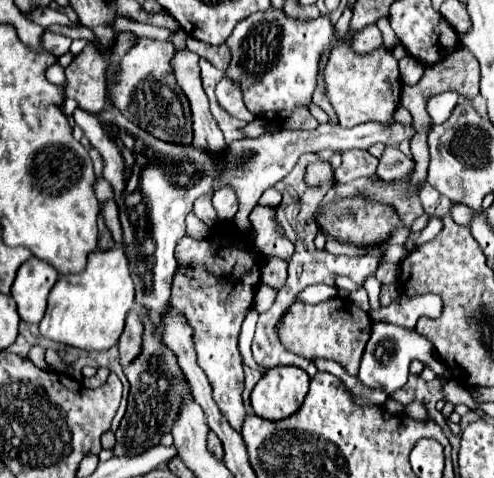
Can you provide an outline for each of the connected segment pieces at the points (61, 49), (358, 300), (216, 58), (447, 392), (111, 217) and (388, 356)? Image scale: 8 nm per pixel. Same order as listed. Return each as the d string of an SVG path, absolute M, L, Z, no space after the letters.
M46 30L46 32L42 34L42 48L46 48L46 50L48 50L50 54L54 54L54 56L66 54L68 48L70 48L70 44L72 44L70 38L58 36L58 34L50 32L50 30Z
M361 287L357 291L350 293L348 295L348 299L352 300L354 304L358 304L358 306L360 306L360 308L362 308L364 312L368 312L368 310L370 310L370 304L368 304L368 294L363 287Z
M188 38L186 44L188 44L188 48L190 48L194 54L198 54L200 58L206 58L206 60L212 62L218 70L222 70L222 72L228 70L228 66L230 66L230 64L228 64L228 62L230 62L230 50L228 50L226 44L222 44L222 46L210 46L210 44L202 44L202 42L194 40L194 38Z
M448 380L444 384L444 400L446 402L452 402L452 404L466 404L470 410L474 410L478 406L474 402L472 394L464 386L460 386L456 380Z
M114 200L104 202L104 206L102 206L102 216L104 216L106 226L110 228L110 232L112 232L112 236L114 236L114 242L116 242L116 244L122 244L122 242L124 242L124 240L122 240L122 224L120 224L118 206L116 206Z
M374 324L372 326L372 336L370 336L370 340L366 344L366 350L364 350L364 356L362 356L358 378L370 388L380 388L380 390L386 390L388 394L392 394L392 390L398 390L406 384L408 374L410 374L408 366L410 366L412 360L421 361L424 367L430 368L440 379L452 375L452 372L440 360L432 342L426 336L418 334L416 330L396 326L396 324Z

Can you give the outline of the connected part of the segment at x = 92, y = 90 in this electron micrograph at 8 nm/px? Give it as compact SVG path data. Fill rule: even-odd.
M86 44L66 68L66 96L74 98L90 114L102 112L106 106L106 68L108 58L102 54L102 48Z

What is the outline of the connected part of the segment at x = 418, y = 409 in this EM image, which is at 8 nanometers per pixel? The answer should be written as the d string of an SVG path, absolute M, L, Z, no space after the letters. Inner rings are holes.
M413 402L405 407L406 415L416 421L425 421L430 418L427 409L418 402Z

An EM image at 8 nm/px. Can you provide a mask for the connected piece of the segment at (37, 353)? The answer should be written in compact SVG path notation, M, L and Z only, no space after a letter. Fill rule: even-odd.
M35 345L30 349L28 358L35 366L43 370L51 370L44 358L44 348L40 345Z

